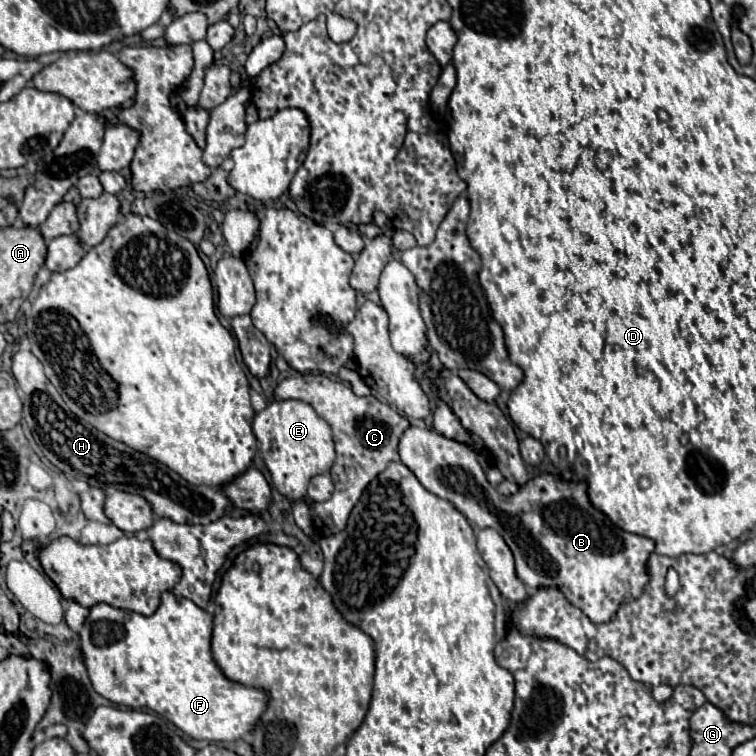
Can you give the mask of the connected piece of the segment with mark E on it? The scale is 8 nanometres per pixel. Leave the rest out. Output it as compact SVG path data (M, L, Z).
M270 402L262 412L256 412L252 420L252 430L260 442L260 452L264 456L266 468L272 474L274 486L290 500L300 500L306 494L310 480L318 474L328 472L334 462L332 430L306 402Z

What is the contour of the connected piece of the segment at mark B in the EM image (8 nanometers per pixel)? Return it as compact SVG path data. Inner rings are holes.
M410 426L402 434L398 442L398 454L402 464L412 470L412 474L428 492L452 502L472 524L480 528L494 528L506 540L516 560L516 574L526 586L530 586L532 590L540 586L558 586L562 594L592 622L608 622L624 600L640 596L642 588L646 586L646 560L654 552L654 542L650 538L630 534L614 526L600 510L590 504L584 482L574 484L554 478L550 474L542 474L522 486L518 494L504 496L486 480L486 474L478 464L476 454L466 444L448 440L434 430L416 426Z

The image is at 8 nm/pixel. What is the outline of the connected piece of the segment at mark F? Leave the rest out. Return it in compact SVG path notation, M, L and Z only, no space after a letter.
M172 592L162 594L162 602L152 616L128 614L124 622L124 610L108 604L96 604L90 608L88 620L80 630L84 664L92 686L100 696L114 704L134 710L152 710L168 718L176 728L186 732L192 740L208 742L232 742L248 734L256 720L266 710L264 690L248 688L228 680L216 666L211 652L212 618L206 610L198 608L192 600L176 598Z

